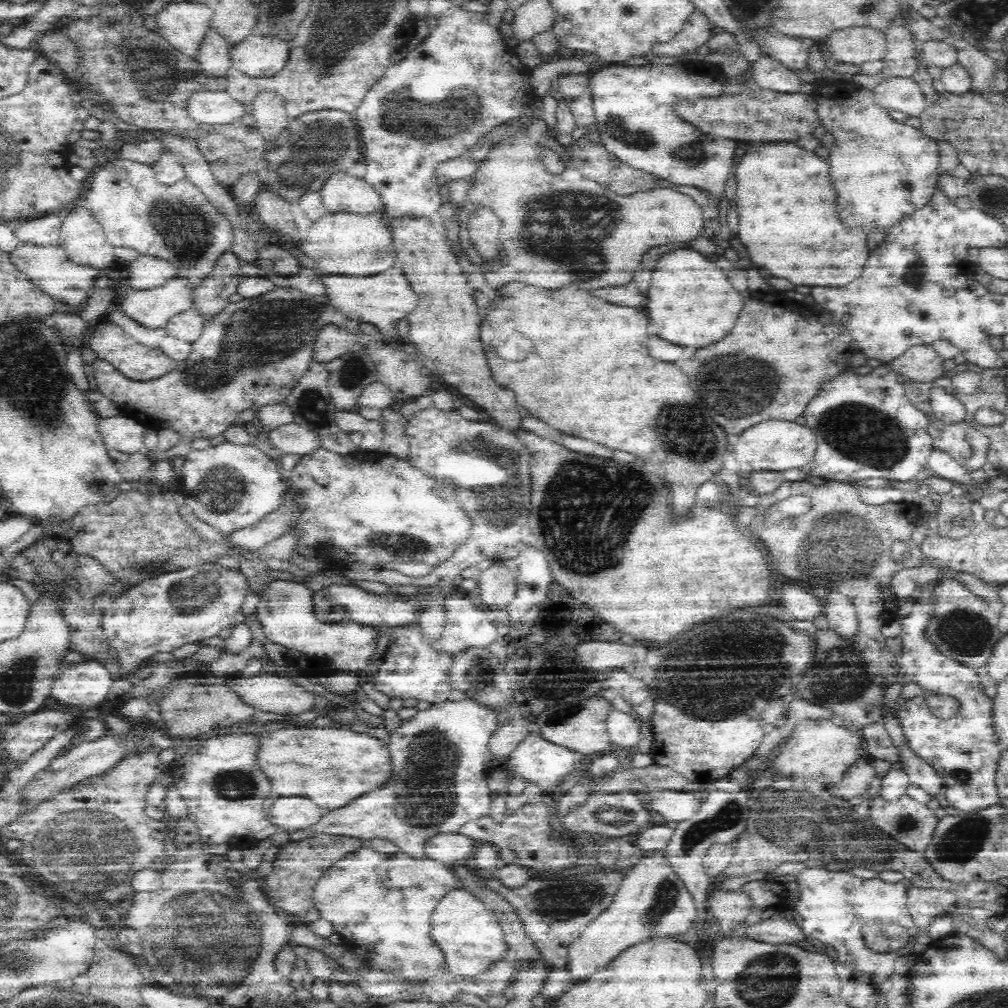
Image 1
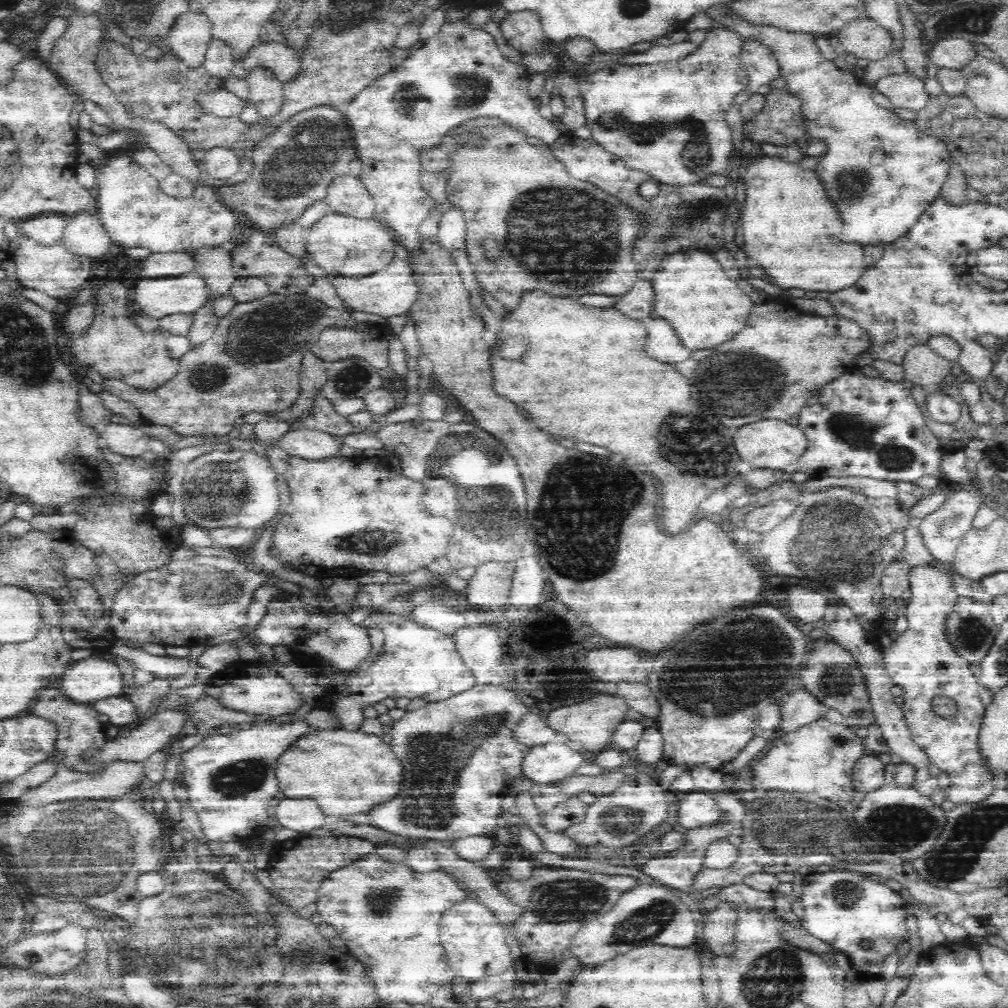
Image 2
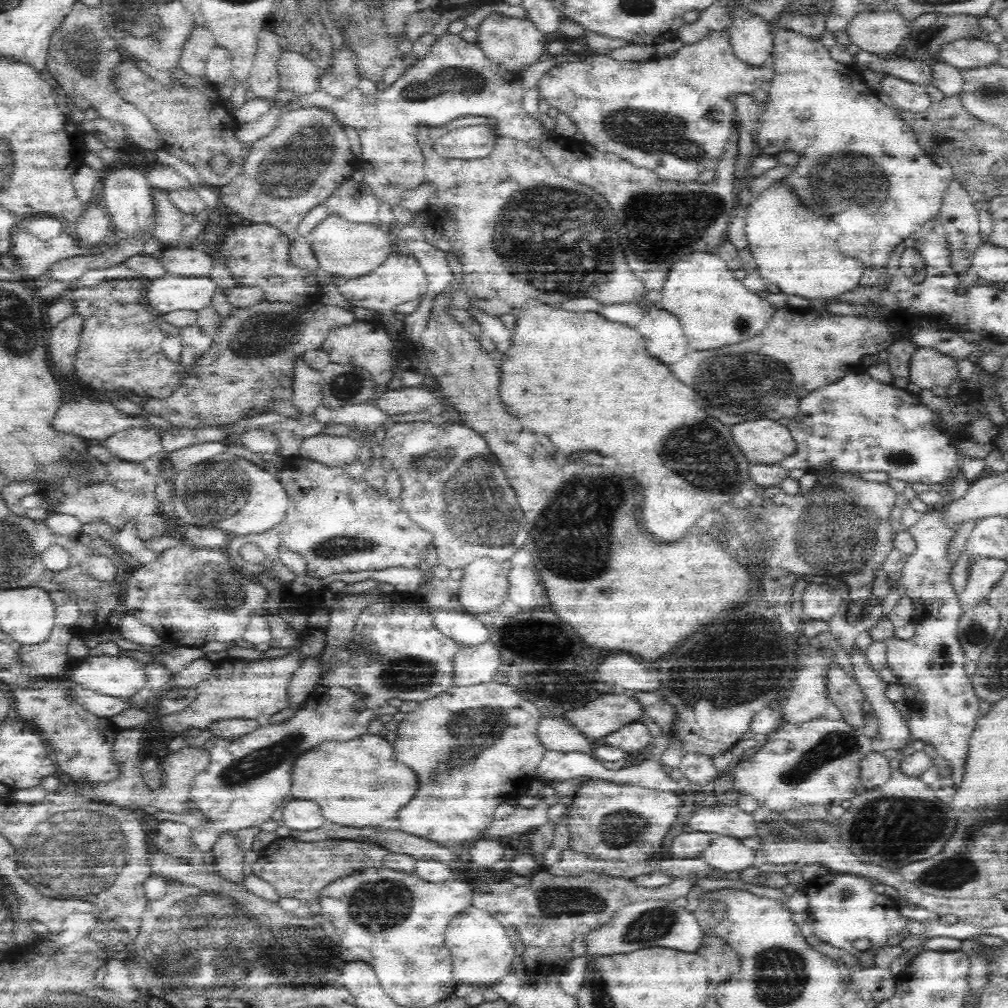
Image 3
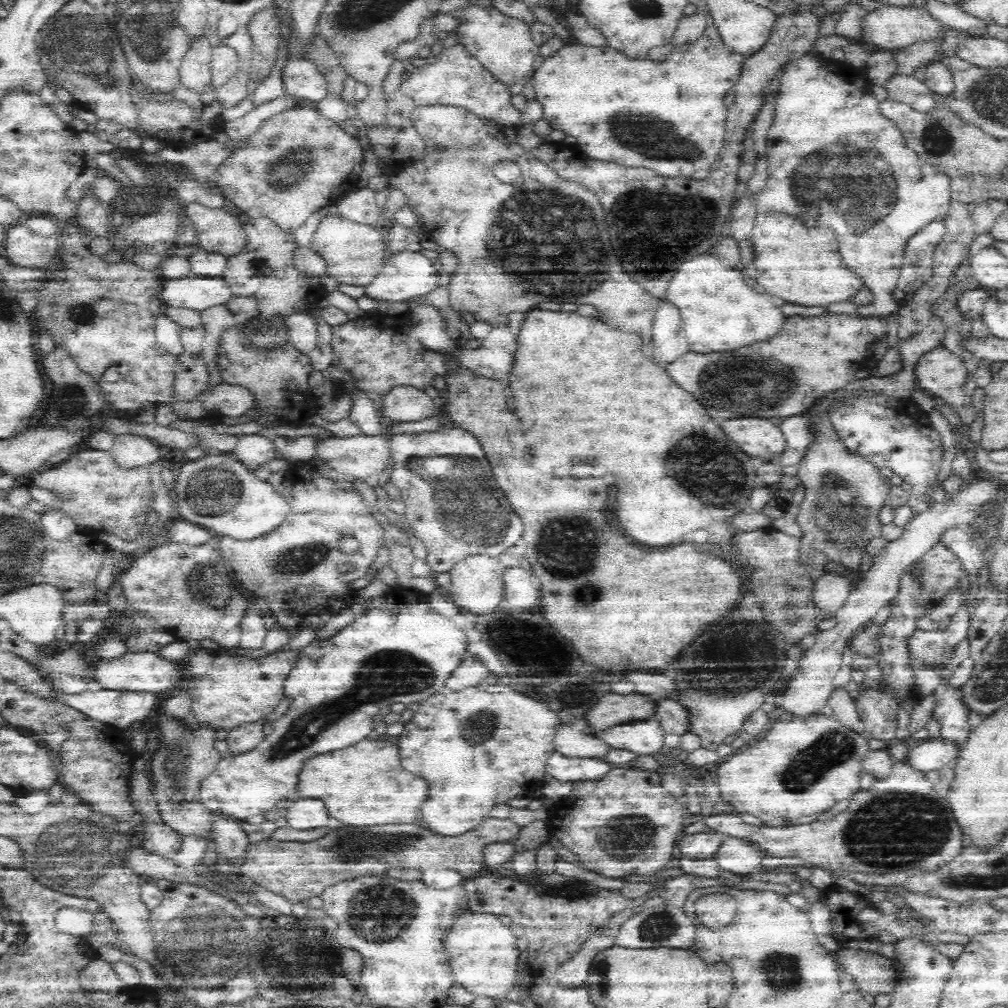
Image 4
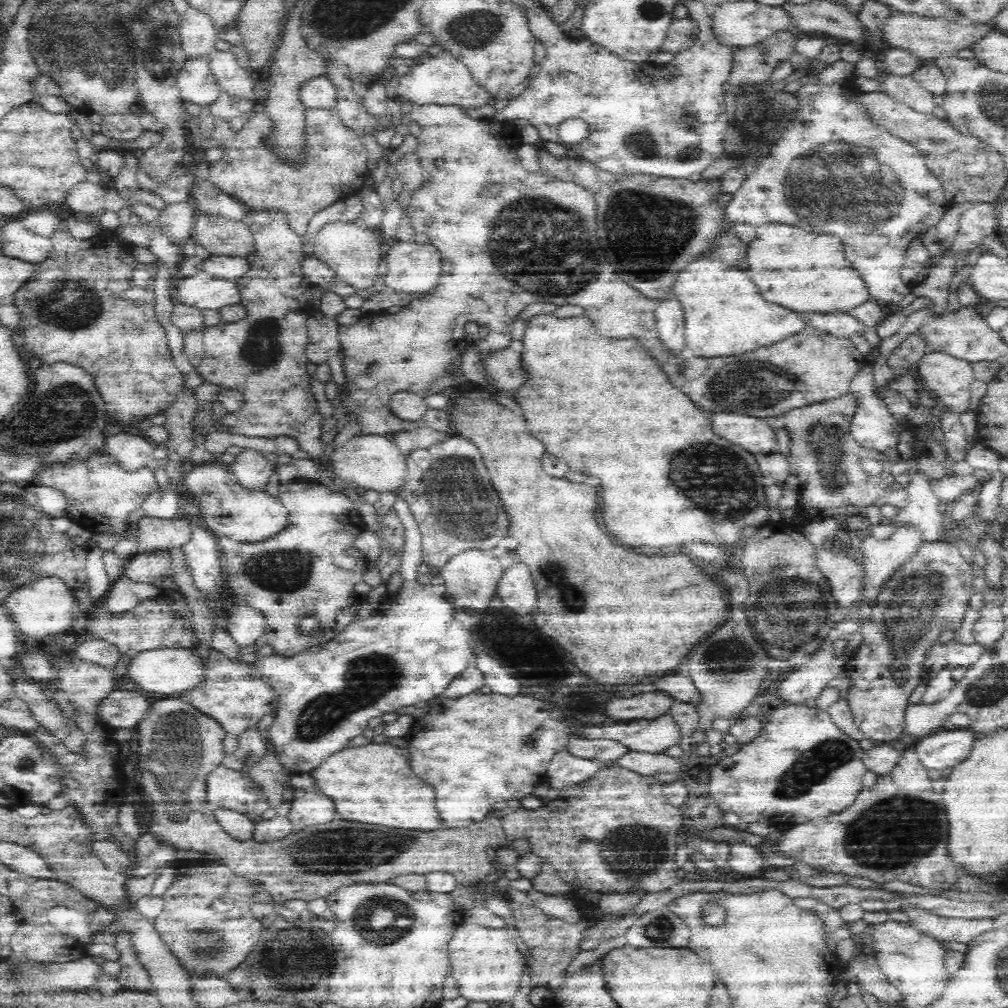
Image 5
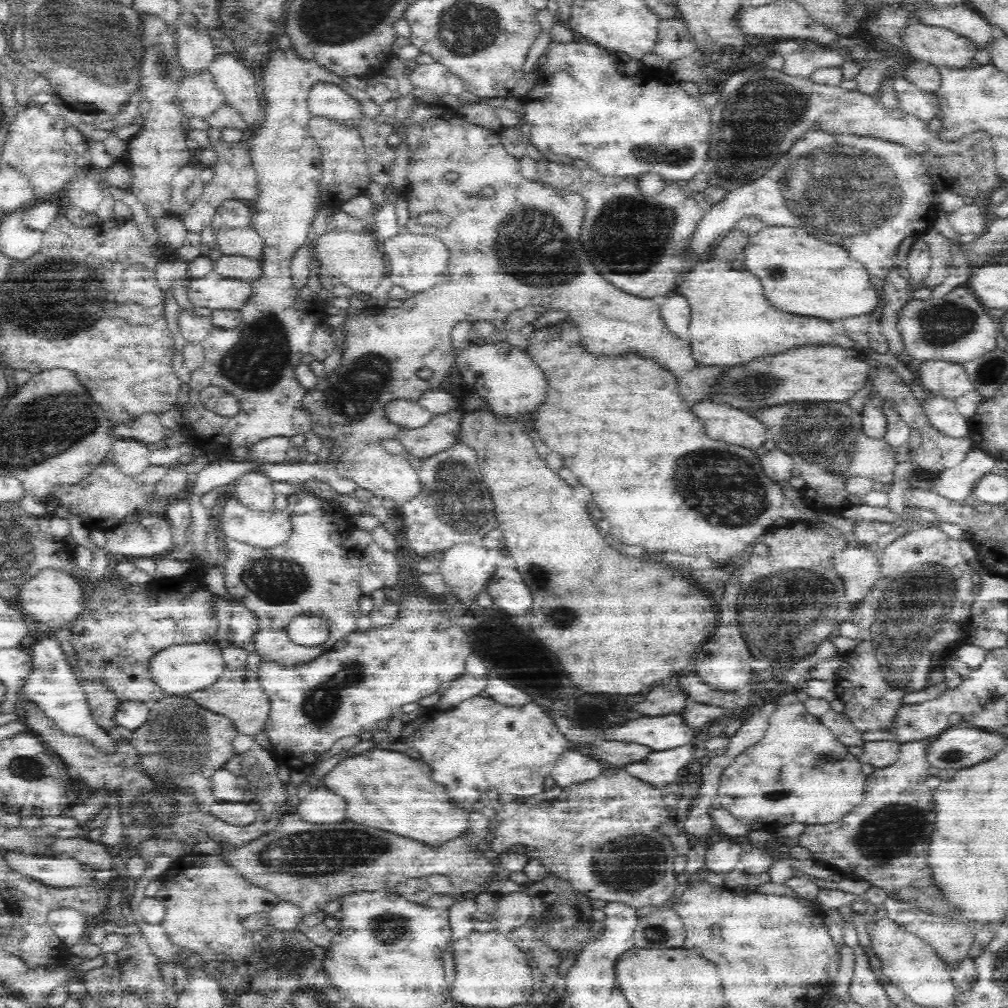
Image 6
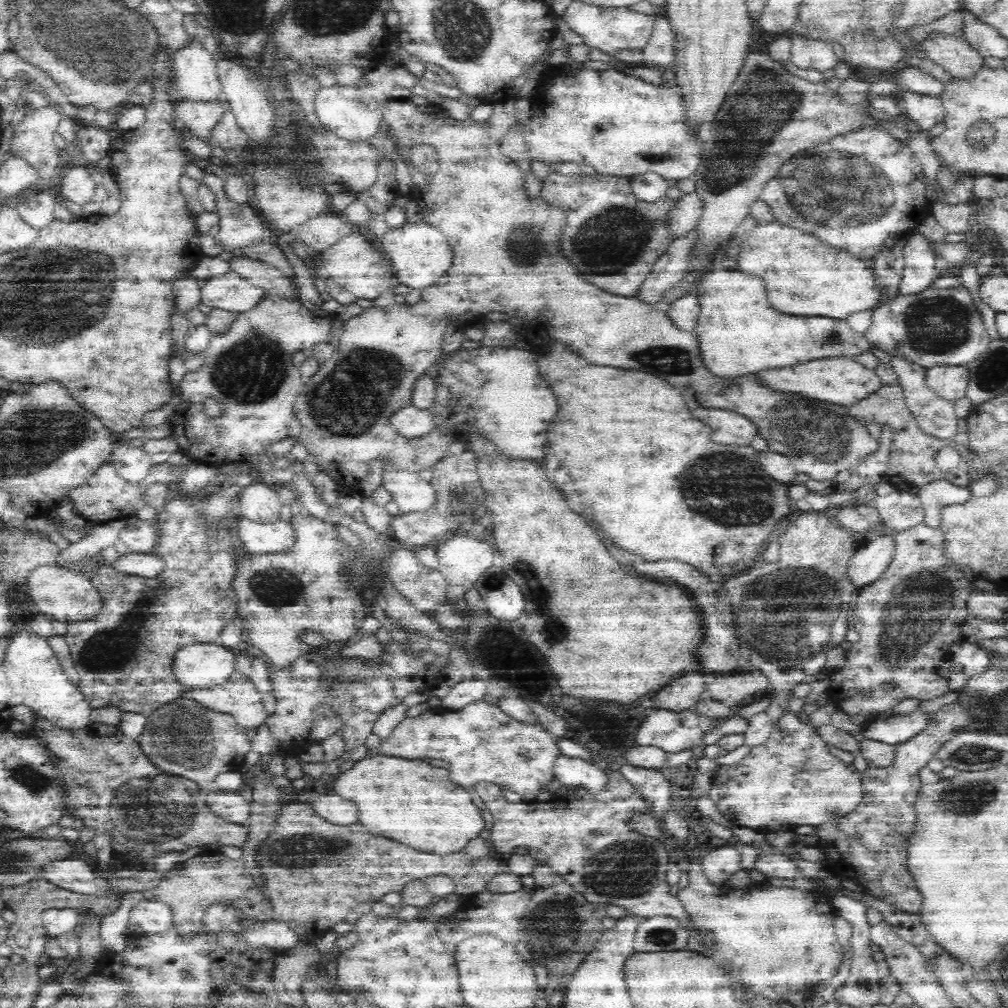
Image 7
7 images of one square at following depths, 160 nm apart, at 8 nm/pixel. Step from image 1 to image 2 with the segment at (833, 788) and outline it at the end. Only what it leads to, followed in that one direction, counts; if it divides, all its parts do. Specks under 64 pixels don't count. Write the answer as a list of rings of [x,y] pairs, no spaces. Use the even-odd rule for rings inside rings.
[[[875,755],[861,756],[853,766],[851,781],[855,791],[872,793],[884,786],[884,766]]]

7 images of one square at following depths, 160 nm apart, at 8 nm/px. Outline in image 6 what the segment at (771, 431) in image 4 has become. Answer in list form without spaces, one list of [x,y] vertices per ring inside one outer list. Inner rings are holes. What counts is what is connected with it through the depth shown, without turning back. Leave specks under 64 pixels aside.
[[[712,401],[694,404],[694,414],[706,424],[713,440],[724,440],[734,446],[758,450],[765,446],[768,429],[761,419],[728,405]]]

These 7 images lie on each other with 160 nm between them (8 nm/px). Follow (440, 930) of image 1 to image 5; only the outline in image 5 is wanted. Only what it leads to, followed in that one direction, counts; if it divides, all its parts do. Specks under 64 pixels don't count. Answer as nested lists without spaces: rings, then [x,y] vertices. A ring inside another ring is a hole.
[[[460,924],[452,936],[452,940],[447,942],[448,956],[450,956],[450,966],[452,966],[452,976],[458,982],[460,994],[468,1002],[505,1002],[512,1005],[515,994],[518,992],[524,968],[528,964],[520,946],[516,946],[514,940],[510,938],[506,928],[488,928],[482,924]]]

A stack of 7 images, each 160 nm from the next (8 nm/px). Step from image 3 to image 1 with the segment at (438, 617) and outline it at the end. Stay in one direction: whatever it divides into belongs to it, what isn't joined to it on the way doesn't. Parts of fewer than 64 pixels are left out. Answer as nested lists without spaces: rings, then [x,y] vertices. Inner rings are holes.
[[[330,584],[322,590],[314,590],[312,603],[316,618],[320,622],[357,622],[366,626],[386,626],[386,628],[397,628],[400,626],[410,625],[417,622],[422,614],[419,613],[418,607],[406,603],[405,600],[386,600],[382,594],[378,592],[370,592],[361,587],[352,586],[352,584]]]

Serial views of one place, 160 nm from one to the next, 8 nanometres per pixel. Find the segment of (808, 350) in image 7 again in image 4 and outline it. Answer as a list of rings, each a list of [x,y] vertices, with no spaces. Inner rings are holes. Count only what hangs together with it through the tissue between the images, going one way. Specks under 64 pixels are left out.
[[[698,254],[690,260],[686,260],[678,270],[674,272],[670,284],[667,286],[664,301],[674,304],[680,310],[682,326],[690,342],[690,351],[697,354],[728,354],[728,350],[736,350],[742,346],[748,346],[752,342],[760,342],[766,338],[772,338],[782,328],[782,300],[766,302],[754,288],[750,288],[738,270],[728,270],[720,264],[718,256],[712,254]]]

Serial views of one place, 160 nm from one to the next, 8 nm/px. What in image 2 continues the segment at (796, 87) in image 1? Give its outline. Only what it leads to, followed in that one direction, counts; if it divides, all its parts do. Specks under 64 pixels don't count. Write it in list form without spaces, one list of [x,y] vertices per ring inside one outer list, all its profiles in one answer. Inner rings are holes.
[[[751,40],[744,41],[740,58],[749,84],[736,95],[733,104],[737,108],[741,108],[750,95],[770,89],[770,84],[780,78],[780,64],[773,52],[763,44]]]

